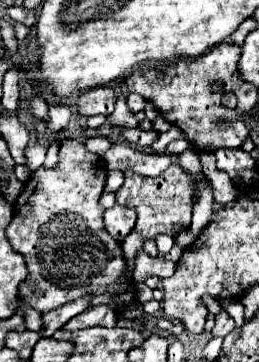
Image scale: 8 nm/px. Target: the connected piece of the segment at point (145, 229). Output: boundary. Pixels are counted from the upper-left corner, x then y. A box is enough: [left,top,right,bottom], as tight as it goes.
[116,163,192,267]

